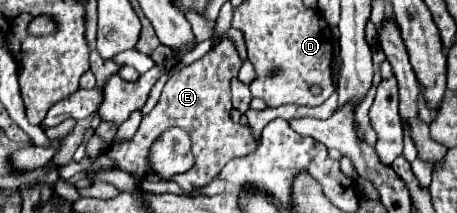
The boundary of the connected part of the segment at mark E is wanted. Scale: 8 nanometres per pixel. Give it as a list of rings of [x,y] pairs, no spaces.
[[[221,39],[207,55],[203,55],[191,65],[181,67],[179,71],[173,71],[173,75],[167,79],[163,87],[159,103],[153,107],[151,113],[143,117],[137,133],[127,141],[113,143],[105,155],[113,159],[115,165],[123,171],[141,175],[141,179],[145,181],[159,181],[161,177],[153,171],[149,161],[149,149],[157,141],[157,137],[161,137],[163,131],[167,131],[169,127],[181,127],[191,137],[191,153],[195,157],[195,165],[181,175],[169,177],[167,181],[175,181],[183,189],[183,193],[191,193],[193,189],[211,183],[217,171],[221,171],[221,167],[227,161],[247,155],[249,151],[255,151],[257,141],[253,141],[249,127],[235,125],[229,117],[231,113],[229,81],[237,77],[239,67],[243,63],[241,59],[237,59],[237,65],[233,65],[233,53],[239,55],[235,43],[231,39]]]

